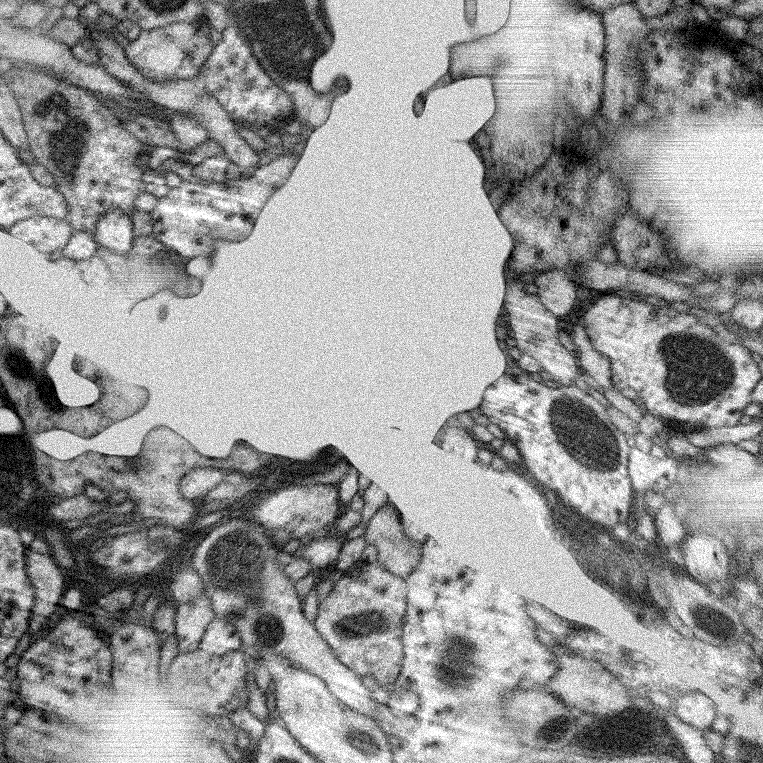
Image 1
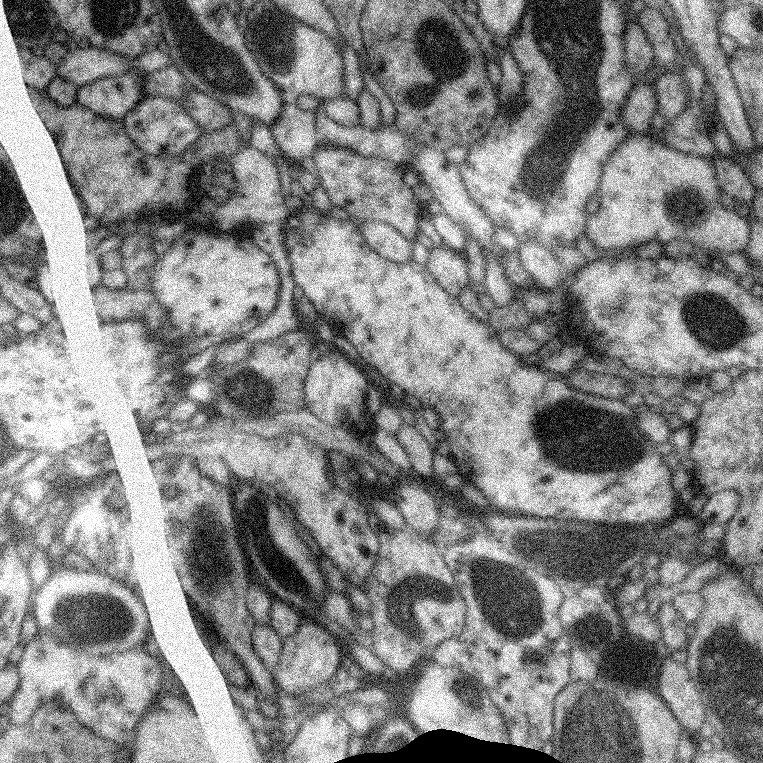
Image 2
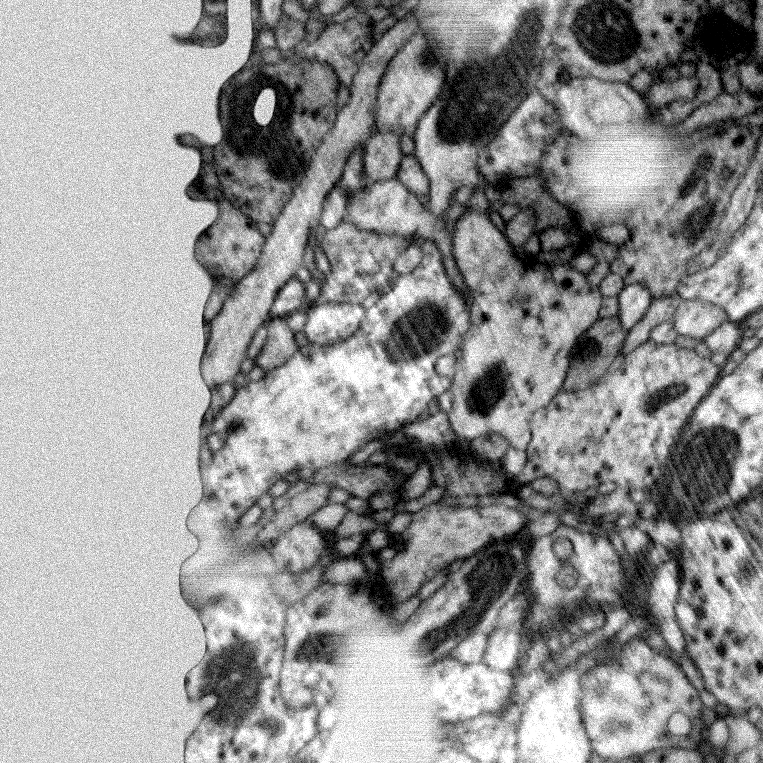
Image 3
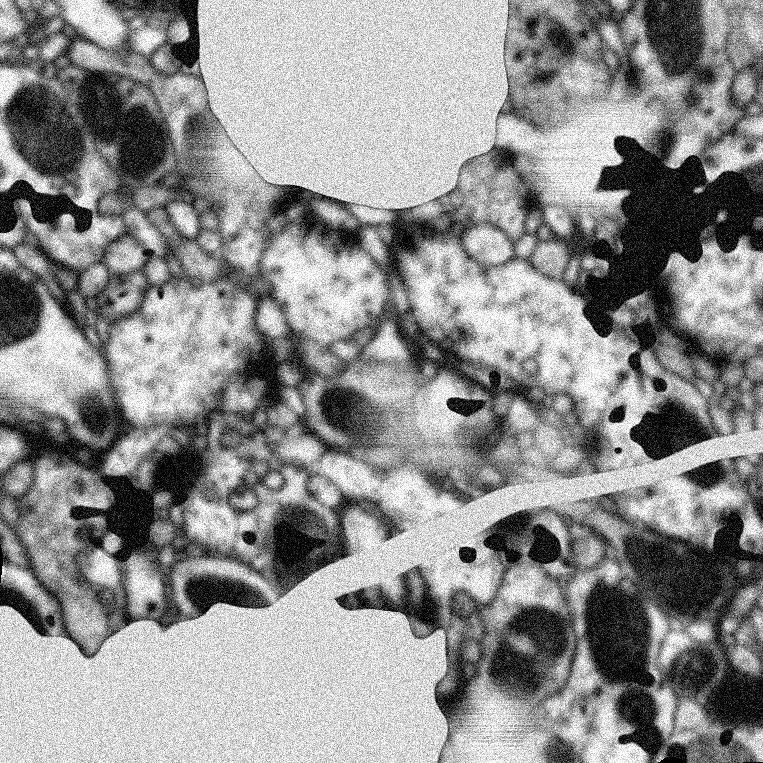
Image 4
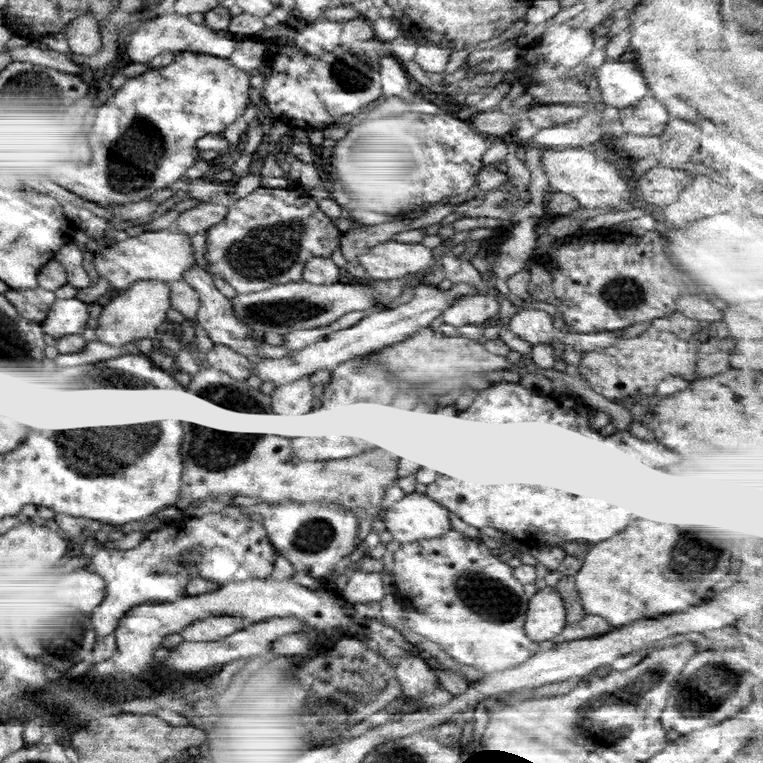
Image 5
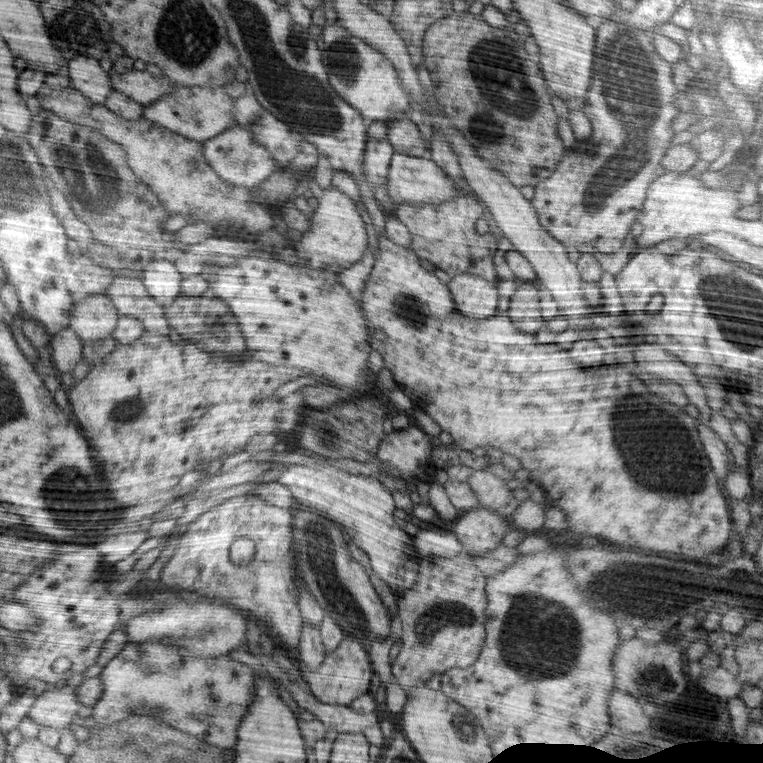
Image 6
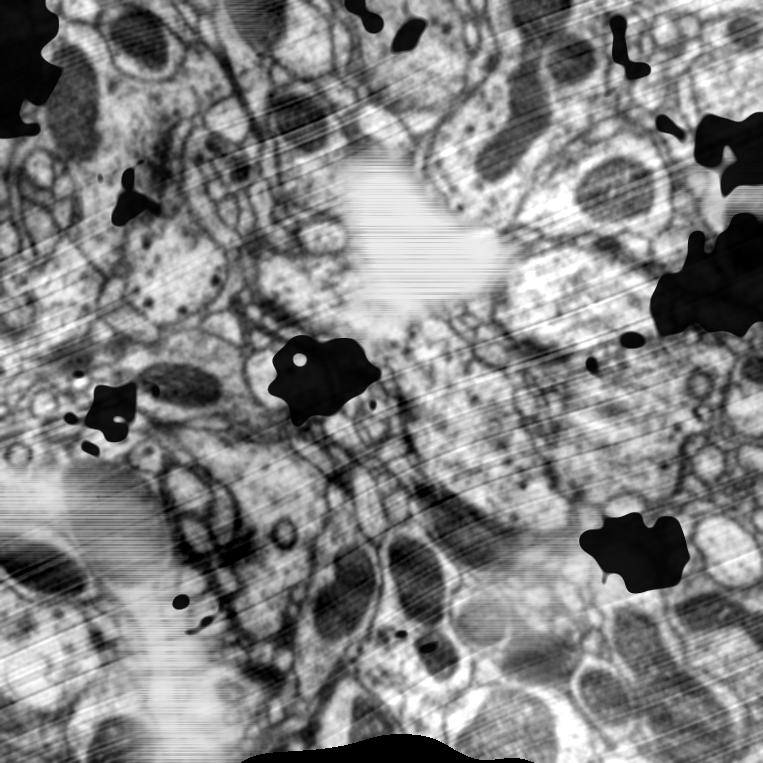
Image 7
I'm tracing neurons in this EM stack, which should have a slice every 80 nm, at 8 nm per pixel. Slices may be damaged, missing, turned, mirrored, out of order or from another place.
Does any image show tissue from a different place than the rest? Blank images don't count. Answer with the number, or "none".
5

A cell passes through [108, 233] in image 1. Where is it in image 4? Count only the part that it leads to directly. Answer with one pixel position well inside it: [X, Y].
[185, 218]

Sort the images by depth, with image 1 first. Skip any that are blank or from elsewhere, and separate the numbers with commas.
1, 3, 6, 2, 4, 7

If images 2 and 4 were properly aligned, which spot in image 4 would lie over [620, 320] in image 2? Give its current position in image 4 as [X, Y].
[697, 297]

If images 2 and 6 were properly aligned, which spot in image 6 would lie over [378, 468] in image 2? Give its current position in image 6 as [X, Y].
[447, 511]

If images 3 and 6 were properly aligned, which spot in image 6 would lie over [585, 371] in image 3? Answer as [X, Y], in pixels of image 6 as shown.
[222, 344]

